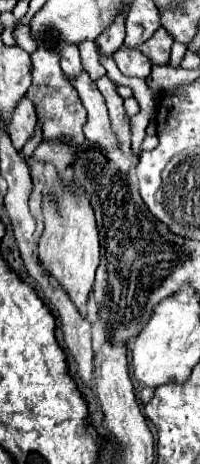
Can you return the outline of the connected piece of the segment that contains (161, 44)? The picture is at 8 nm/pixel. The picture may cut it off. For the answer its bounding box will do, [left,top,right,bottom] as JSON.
[140,27,174,65]

